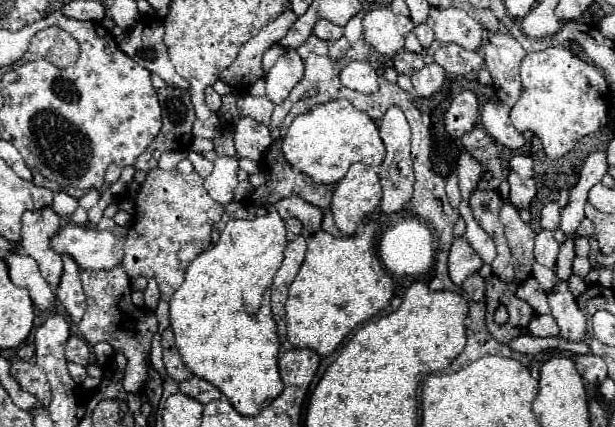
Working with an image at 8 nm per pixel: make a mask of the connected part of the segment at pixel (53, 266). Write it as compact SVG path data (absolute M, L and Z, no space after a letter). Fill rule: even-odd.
M51 209L25 211L21 219L21 247L39 265L43 279L55 289L63 271L61 255L53 251L51 239L59 233L59 217Z

